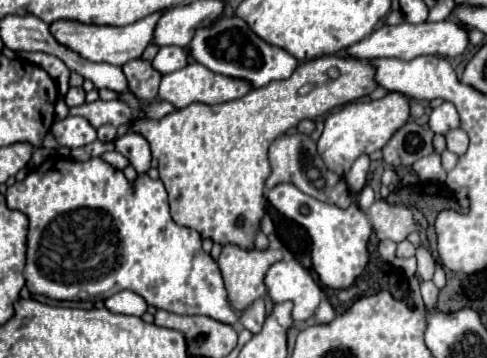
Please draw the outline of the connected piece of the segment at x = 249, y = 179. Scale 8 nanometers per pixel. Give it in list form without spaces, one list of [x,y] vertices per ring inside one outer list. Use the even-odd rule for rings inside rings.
[[[322,56],[310,62],[302,62],[296,72],[288,80],[270,82],[264,88],[254,88],[246,96],[238,100],[230,100],[224,104],[190,104],[186,108],[180,108],[160,120],[134,120],[132,130],[142,134],[152,148],[152,156],[158,160],[160,180],[166,186],[166,192],[170,196],[170,214],[176,224],[194,228],[202,234],[202,238],[212,238],[220,244],[240,244],[240,246],[252,246],[254,234],[258,230],[260,218],[264,216],[266,198],[264,198],[264,180],[270,174],[268,164],[268,146],[274,138],[284,134],[286,130],[294,128],[304,118],[318,118],[326,112],[330,112],[336,106],[344,106],[352,100],[358,100],[362,96],[368,96],[376,88],[374,82],[374,68],[356,58],[340,58],[340,56]],[[340,64],[340,76],[330,78],[328,70],[338,68]],[[306,84],[314,84],[314,88],[298,96],[298,90]],[[238,220],[244,220],[244,226],[238,226]]]

